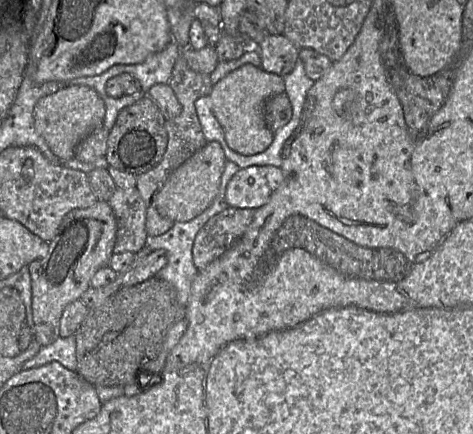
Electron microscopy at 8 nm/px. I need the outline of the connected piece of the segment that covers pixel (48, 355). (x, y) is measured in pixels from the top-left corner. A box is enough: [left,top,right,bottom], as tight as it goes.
[22,335,76,372]

